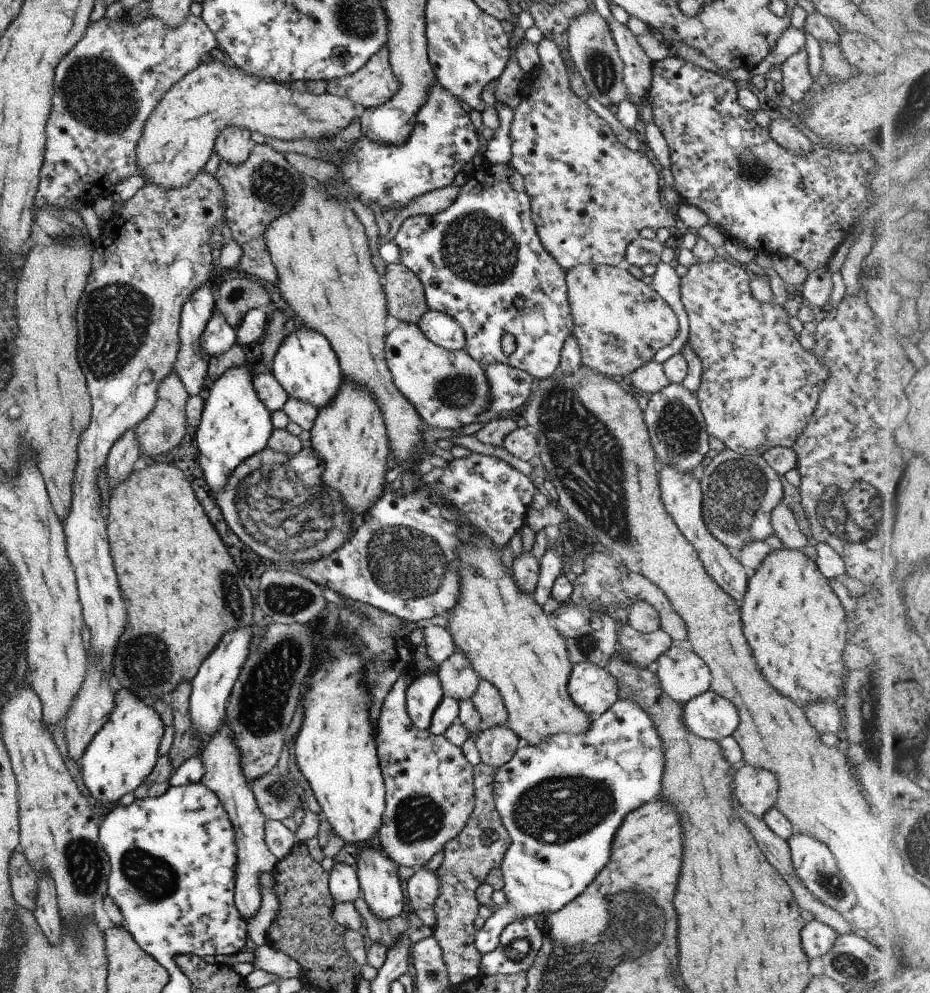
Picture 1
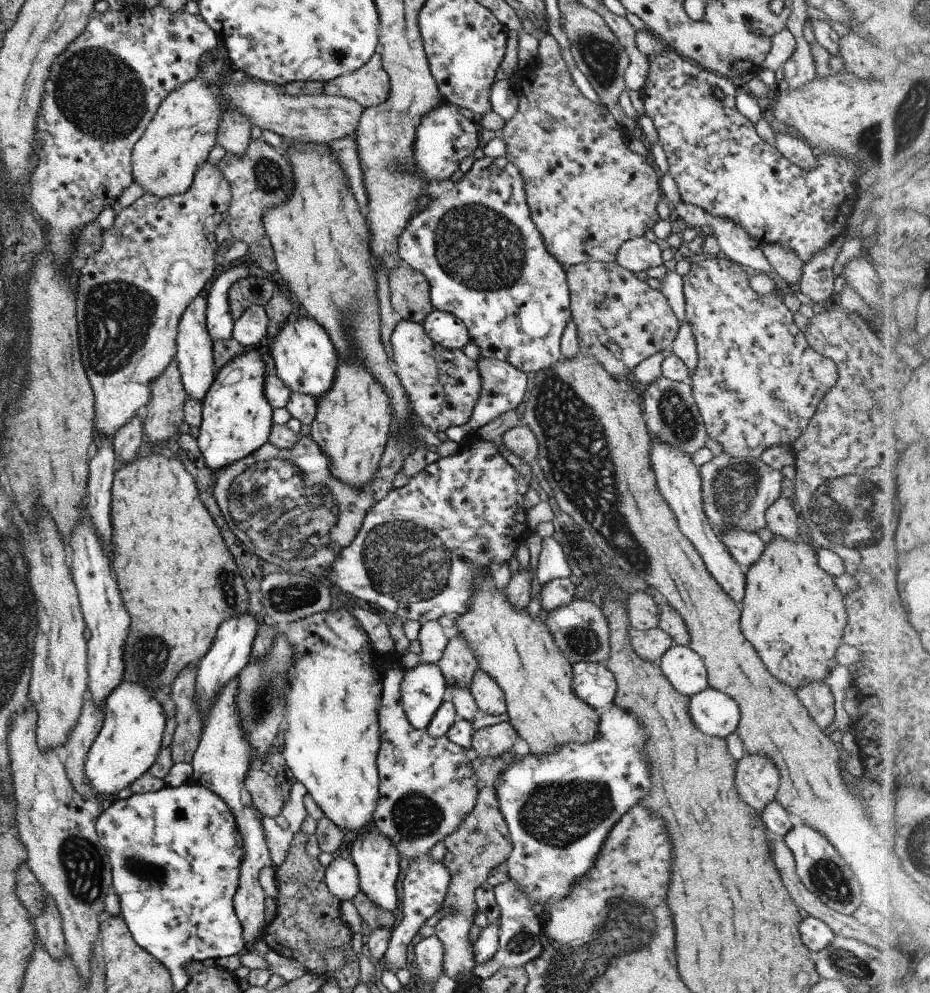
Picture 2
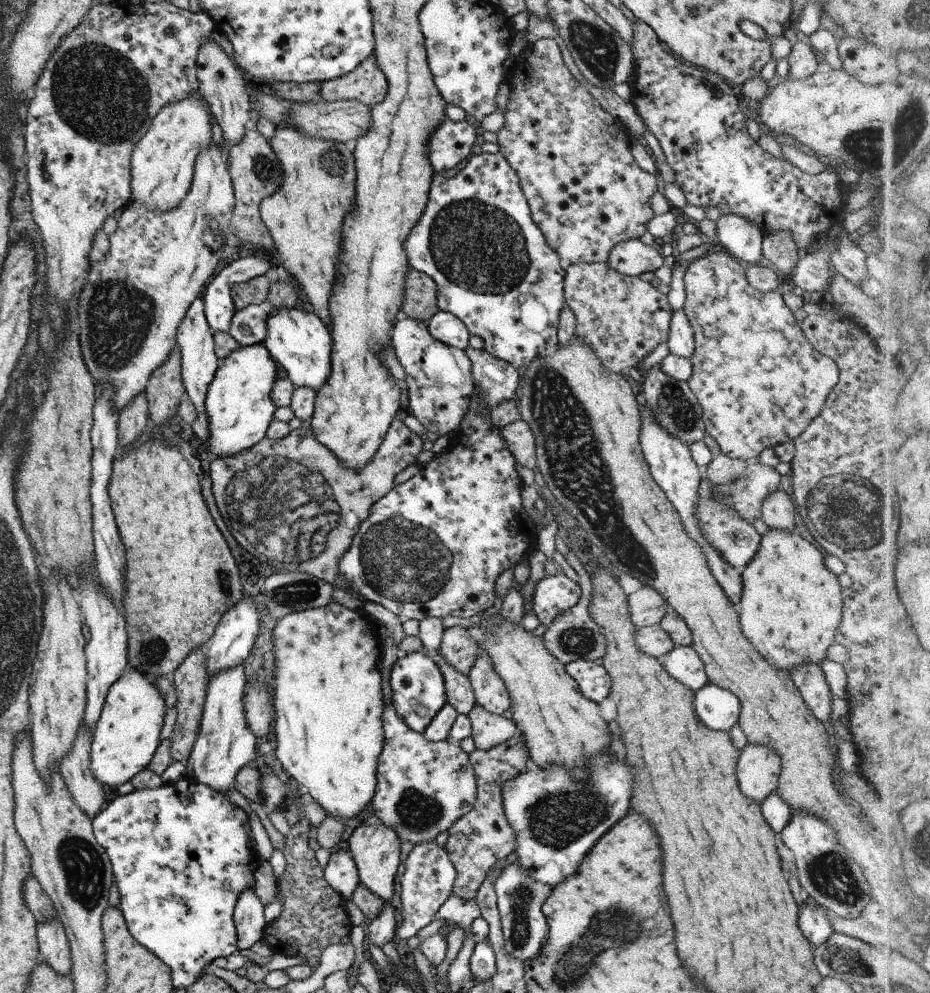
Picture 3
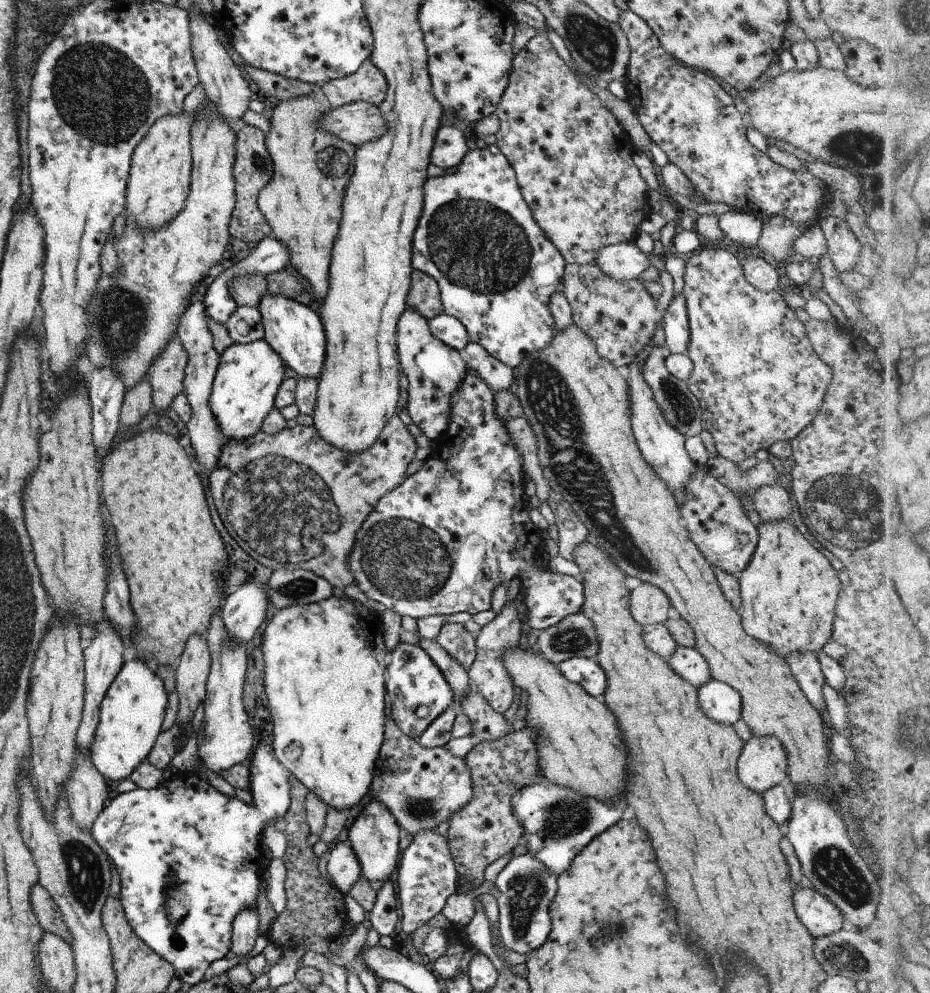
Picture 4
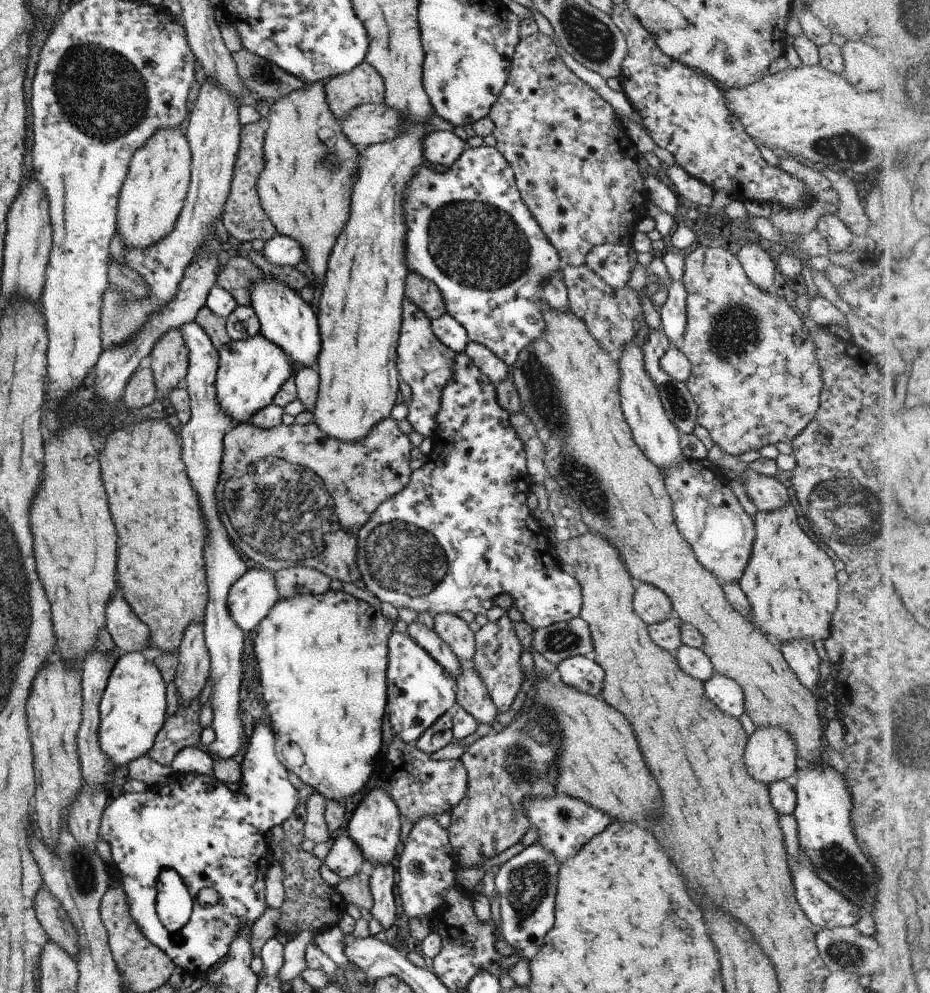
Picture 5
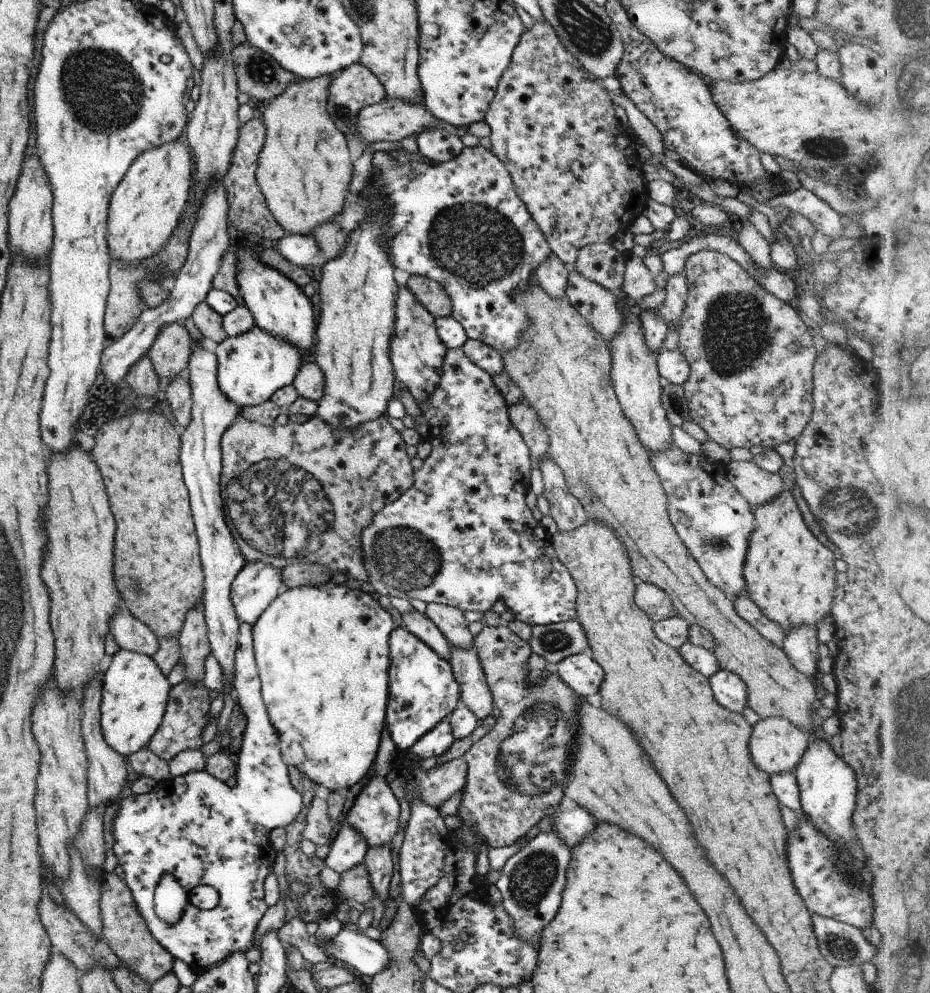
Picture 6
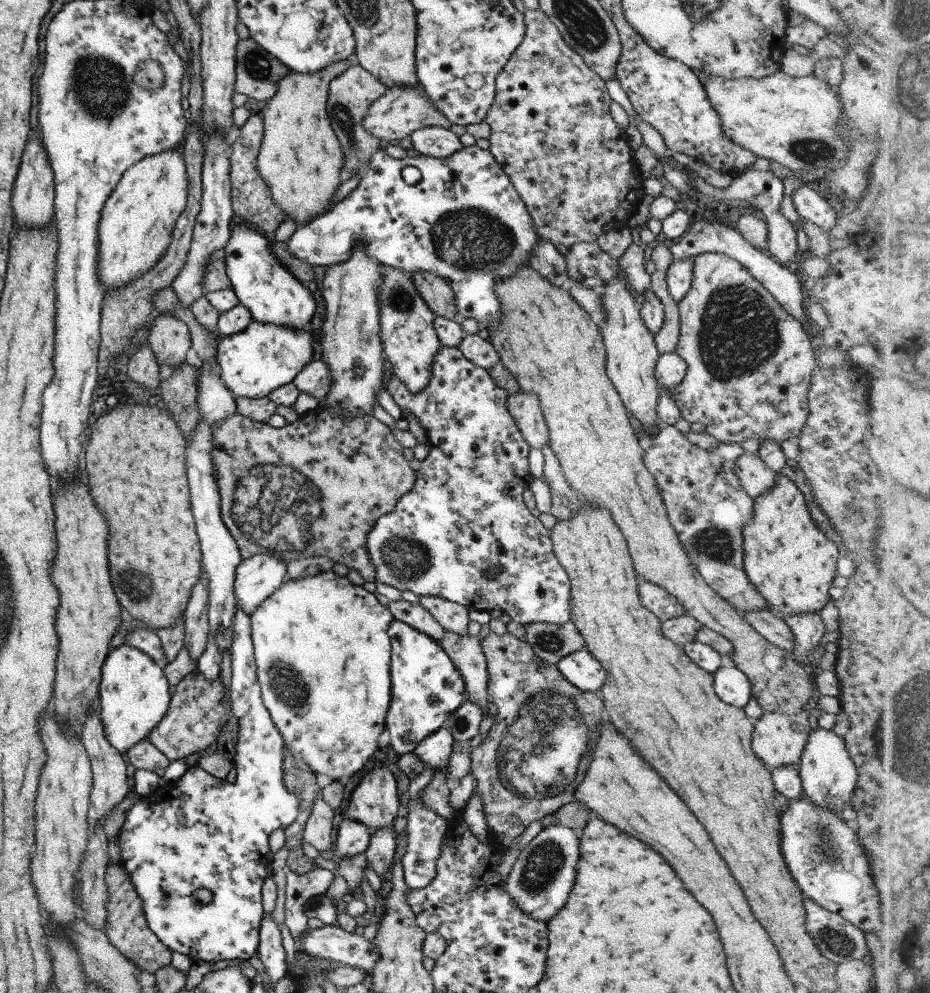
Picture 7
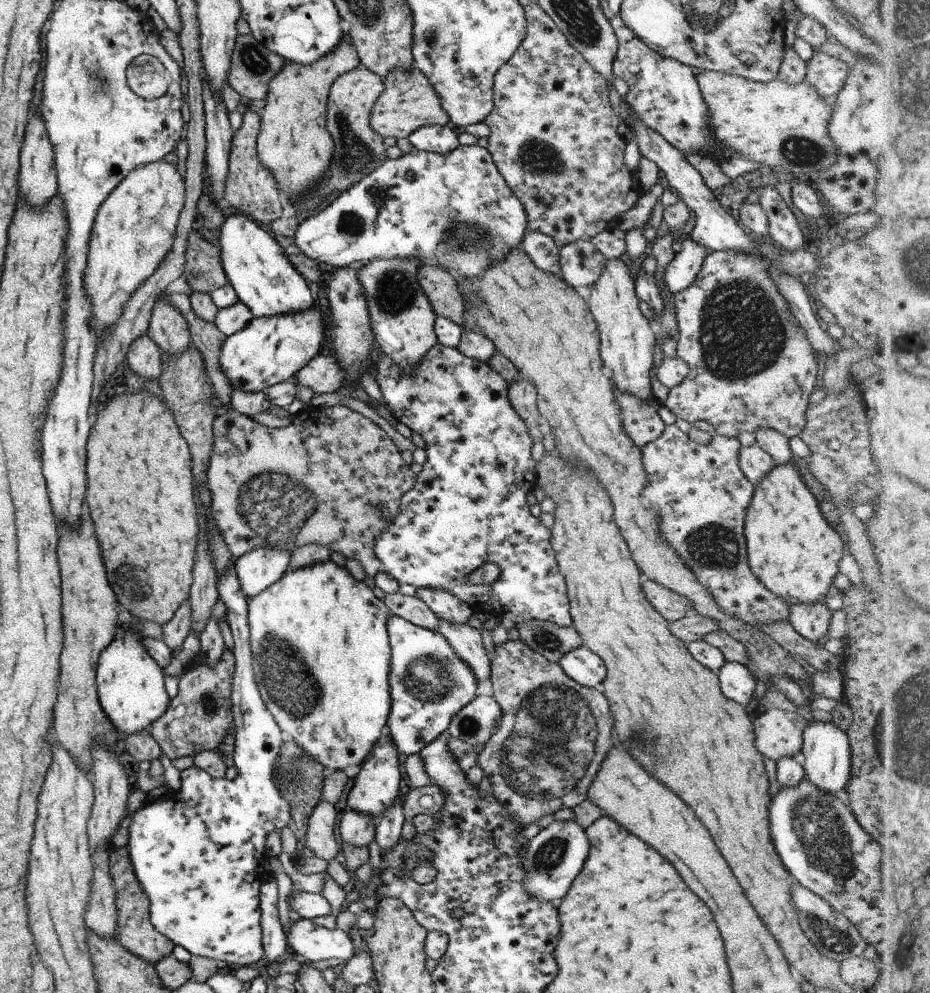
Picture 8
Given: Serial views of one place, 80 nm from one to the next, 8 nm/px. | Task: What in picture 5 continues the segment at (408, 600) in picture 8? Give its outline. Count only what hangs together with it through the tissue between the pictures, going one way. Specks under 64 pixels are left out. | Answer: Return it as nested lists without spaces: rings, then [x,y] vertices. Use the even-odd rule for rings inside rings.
[[[418,620],[411,621],[406,630],[408,635],[421,647],[429,656],[441,665],[453,678],[461,670],[458,658],[453,651],[435,634],[433,629],[424,627]]]

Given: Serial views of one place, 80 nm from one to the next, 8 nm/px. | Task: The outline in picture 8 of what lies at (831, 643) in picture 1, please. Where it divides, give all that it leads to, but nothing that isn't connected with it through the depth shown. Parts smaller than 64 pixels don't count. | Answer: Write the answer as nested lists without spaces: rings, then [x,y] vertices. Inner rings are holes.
[[[796,459],[771,467],[754,486],[753,496],[744,512],[743,534],[746,540],[746,557],[751,572],[774,595],[784,598],[789,604],[814,603],[824,598],[831,578],[837,572],[837,561],[843,550],[839,534],[825,521],[819,505],[803,483]]]

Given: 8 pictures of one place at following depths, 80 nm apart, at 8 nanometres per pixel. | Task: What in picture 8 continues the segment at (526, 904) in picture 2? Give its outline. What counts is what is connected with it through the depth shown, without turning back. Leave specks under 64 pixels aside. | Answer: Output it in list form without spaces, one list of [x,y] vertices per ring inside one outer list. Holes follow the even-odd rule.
[[[573,819],[568,821],[552,821],[542,828],[537,835],[531,837],[525,849],[524,887],[536,899],[557,904],[566,893],[571,881],[579,874],[589,852],[589,843],[582,826]]]

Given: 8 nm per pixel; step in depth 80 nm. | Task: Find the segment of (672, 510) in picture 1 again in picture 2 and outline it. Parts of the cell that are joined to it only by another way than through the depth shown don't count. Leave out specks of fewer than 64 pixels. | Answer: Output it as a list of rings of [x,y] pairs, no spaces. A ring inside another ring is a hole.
[[[650,436],[649,462],[651,462],[651,470],[657,488],[673,511],[679,530],[691,542],[695,550],[698,550],[707,572],[720,586],[720,589],[734,603],[739,604],[745,590],[744,572],[738,568],[738,564],[731,558],[727,549],[724,548],[723,543],[711,528],[709,520],[707,520],[703,512],[702,496],[700,495],[700,472],[691,463],[691,457],[684,450],[653,439]]]

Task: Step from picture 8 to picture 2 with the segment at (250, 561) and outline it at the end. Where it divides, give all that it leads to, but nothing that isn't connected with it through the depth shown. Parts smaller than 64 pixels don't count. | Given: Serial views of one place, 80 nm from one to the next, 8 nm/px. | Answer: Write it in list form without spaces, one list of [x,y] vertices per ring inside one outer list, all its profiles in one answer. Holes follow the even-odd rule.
[[[241,613],[224,620],[215,631],[207,652],[198,660],[195,675],[196,703],[202,716],[208,711],[214,694],[250,662],[250,648],[256,635],[256,620],[249,613]]]

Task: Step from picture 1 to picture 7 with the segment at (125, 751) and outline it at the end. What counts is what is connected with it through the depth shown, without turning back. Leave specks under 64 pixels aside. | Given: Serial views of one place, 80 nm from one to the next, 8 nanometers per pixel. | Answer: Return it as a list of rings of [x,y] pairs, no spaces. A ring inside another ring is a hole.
[[[121,643],[106,654],[100,668],[98,715],[105,738],[121,754],[147,738],[150,730],[163,718],[170,696],[162,666],[137,648]]]

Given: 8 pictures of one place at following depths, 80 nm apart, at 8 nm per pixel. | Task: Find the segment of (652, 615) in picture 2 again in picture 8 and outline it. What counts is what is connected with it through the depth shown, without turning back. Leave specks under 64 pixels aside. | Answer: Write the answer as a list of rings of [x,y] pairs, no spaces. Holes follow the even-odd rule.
[[[645,578],[645,580],[641,582],[641,586],[643,586],[643,594],[645,594],[647,602],[649,602],[663,618],[667,618],[669,622],[671,622],[671,620],[679,620],[683,618],[687,612],[693,610],[690,602],[683,595],[661,586],[658,582],[653,582],[653,580],[647,580],[647,578]]]

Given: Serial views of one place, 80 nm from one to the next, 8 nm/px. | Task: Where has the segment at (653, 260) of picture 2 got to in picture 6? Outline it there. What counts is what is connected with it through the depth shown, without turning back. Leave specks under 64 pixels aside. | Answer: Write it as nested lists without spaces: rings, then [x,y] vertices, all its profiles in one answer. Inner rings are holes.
[[[607,242],[591,243],[579,248],[574,263],[569,268],[584,279],[615,292],[620,290],[621,281],[624,280],[622,276],[626,256]]]

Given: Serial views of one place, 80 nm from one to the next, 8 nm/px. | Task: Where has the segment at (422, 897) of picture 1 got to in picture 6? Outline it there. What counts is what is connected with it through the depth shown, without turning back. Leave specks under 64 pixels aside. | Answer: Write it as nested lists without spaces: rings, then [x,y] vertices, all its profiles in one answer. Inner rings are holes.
[[[410,792],[408,800],[409,819],[404,828],[404,837],[398,853],[397,872],[399,872],[399,894],[413,909],[421,897],[438,880],[441,874],[442,858],[447,848],[448,833],[451,830],[438,813],[438,809],[425,804],[419,794]]]

